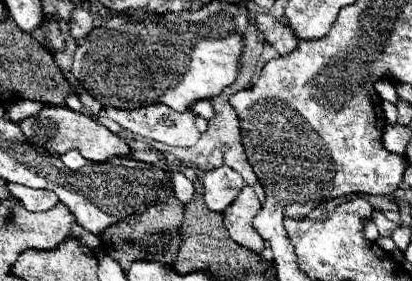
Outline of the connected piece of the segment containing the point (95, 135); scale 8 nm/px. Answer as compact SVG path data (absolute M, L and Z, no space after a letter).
M44 106L36 116L22 120L20 128L32 144L48 150L50 154L64 154L68 150L78 150L78 152L82 152L82 156L86 160L92 160L92 162L106 162L114 156L128 156L130 154L128 144L120 136L110 132L100 122L92 120L92 116L82 114L82 112L74 112L66 106Z

